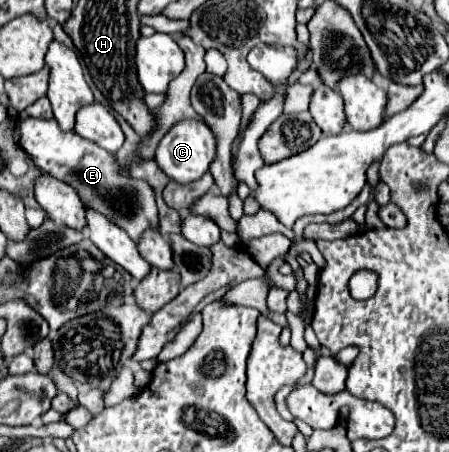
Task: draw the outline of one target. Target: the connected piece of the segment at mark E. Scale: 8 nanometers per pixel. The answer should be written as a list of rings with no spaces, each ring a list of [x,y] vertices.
[[[30,116],[18,118],[16,144],[20,144],[20,148],[30,156],[30,160],[34,162],[34,166],[40,168],[40,172],[46,172],[66,184],[72,184],[82,202],[86,202],[90,208],[94,208],[96,212],[104,214],[114,224],[124,228],[134,242],[138,242],[144,230],[148,228],[158,230],[158,210],[154,190],[144,180],[122,176],[116,168],[118,162],[110,152],[102,150],[90,140],[84,140],[74,130],[72,132],[60,130],[56,120]]]

